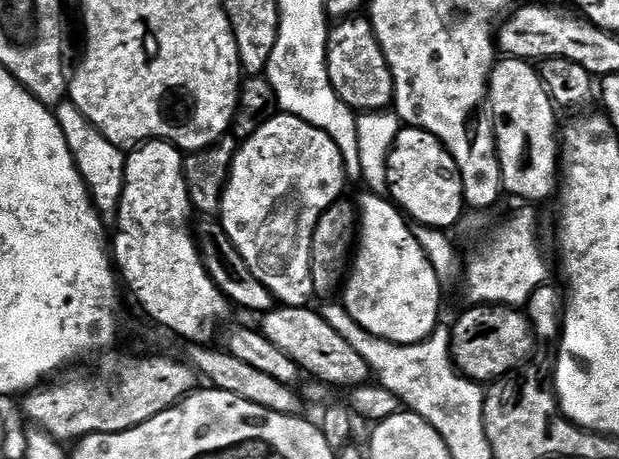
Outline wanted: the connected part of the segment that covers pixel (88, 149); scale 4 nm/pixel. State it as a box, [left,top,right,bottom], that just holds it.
[55,100,126,217]

